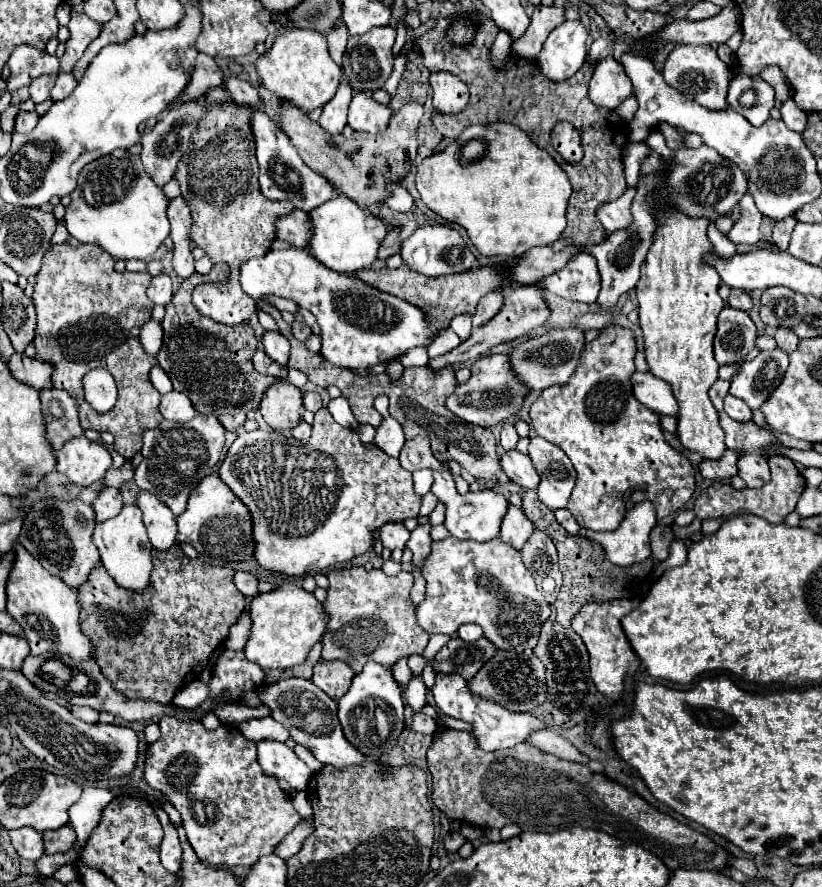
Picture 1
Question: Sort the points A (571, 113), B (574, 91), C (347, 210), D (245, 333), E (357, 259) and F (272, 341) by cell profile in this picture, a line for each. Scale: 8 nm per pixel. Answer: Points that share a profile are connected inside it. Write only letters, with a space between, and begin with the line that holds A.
A B
C E
D
F

